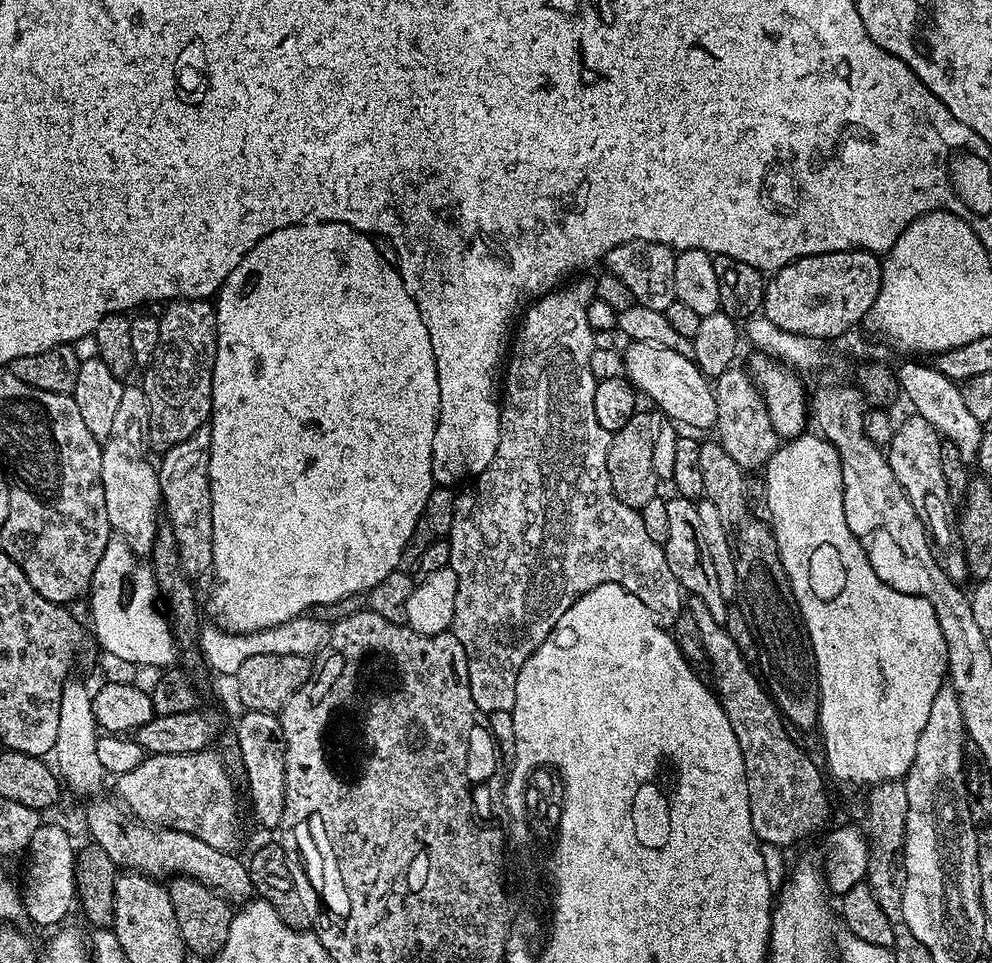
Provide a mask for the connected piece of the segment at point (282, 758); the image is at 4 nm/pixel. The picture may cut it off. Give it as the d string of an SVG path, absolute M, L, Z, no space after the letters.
M245 711L236 724L236 752L244 767L244 780L248 783L248 796L252 799L252 812L264 828L279 829L286 810L286 742L282 722L274 712Z

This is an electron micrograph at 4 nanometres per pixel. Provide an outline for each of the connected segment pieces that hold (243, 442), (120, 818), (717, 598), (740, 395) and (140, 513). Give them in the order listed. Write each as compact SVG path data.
M295 224L272 232L262 242L258 242L230 270L226 282L220 288L214 300L216 310L216 357L214 358L214 374L212 375L212 414L210 427L210 502L212 503L212 517L214 518L214 562L212 572L216 576L216 585L212 588L212 597L208 600L208 612L212 615L211 623L226 632L261 632L267 628L278 626L282 622L290 622L296 616L305 613L319 604L338 604L349 598L356 598L361 594L371 592L386 574L397 571L402 558L402 550L406 542L410 542L410 534L414 534L414 526L424 515L426 498L430 498L434 487L432 479L432 447L434 446L434 430L436 420L440 416L440 395L438 394L438 370L434 362L434 350L430 346L430 334L426 334L426 322L422 322L422 314L418 314L418 306L414 298L406 290L400 277L399 267L392 264L380 252L372 252L377 241L369 233L359 232L345 224Z
M100 798L89 799L92 801L89 802L82 820L88 826L91 843L102 846L102 850L106 850L106 854L110 854L110 858L116 863L117 869L143 872L153 878L188 876L232 902L244 902L253 895L248 865L243 859L239 860L239 855L214 850L214 846L202 842L202 838L194 838L194 834L143 824L115 799L96 799Z
M673 495L666 506L666 526L670 534L666 534L663 544L666 562L670 562L670 571L678 578L681 589L689 597L697 596L706 602L706 610L714 614L714 618L723 622L728 617L729 601L722 598L722 589L718 586L718 574L710 559L710 550L706 546L706 538L702 535L702 521L698 518L697 501L688 500L684 496Z
M740 366L728 368L721 376L715 377L716 409L718 418L714 429L715 439L720 441L726 454L734 458L739 468L745 470L763 469L768 459L776 453L782 443L782 437L774 430L770 422L770 414L766 410L766 402L760 393L760 387L747 371Z
M112 438L101 447L102 454L102 490L106 494L106 518L110 518L110 526L113 533L119 539L130 546L130 550L136 553L137 557L151 557L154 546L154 534L156 526L162 516L162 501L160 499L160 477L157 469L152 468L140 456L135 456L133 449L125 444L123 439Z

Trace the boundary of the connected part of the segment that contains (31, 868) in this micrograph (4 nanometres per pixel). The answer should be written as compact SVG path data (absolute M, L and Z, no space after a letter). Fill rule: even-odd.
M41 823L40 829L28 843L28 877L22 883L24 914L40 928L52 928L63 925L68 911L78 900L78 852L68 837L67 827Z

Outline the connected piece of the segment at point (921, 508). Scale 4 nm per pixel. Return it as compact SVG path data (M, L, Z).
M908 414L904 421L896 424L896 433L886 445L890 470L894 470L894 478L902 482L902 490L906 490L910 506L914 506L918 518L922 518L937 549L948 548L958 540L958 516L954 511L954 501L946 490L946 477L942 474L941 443L942 437L933 424L921 416Z

